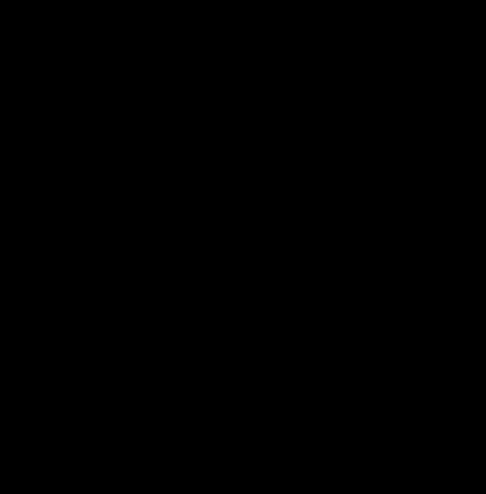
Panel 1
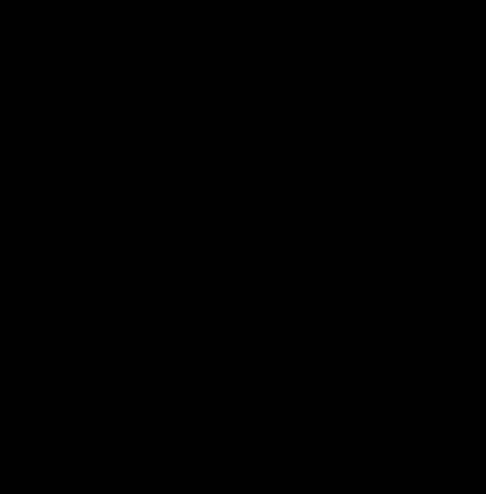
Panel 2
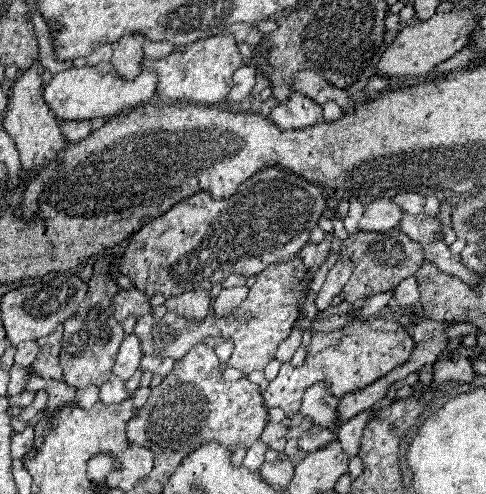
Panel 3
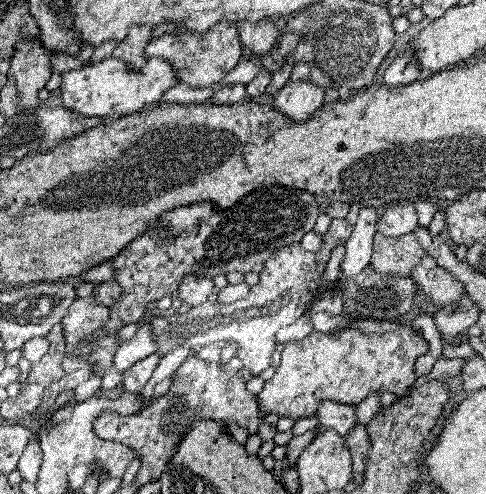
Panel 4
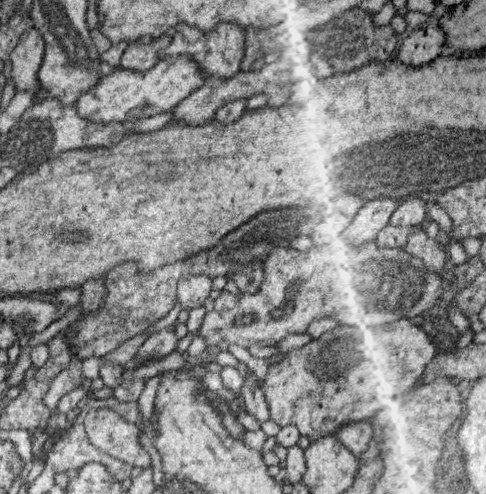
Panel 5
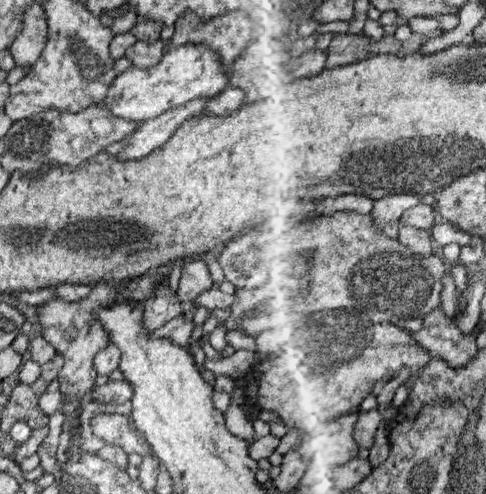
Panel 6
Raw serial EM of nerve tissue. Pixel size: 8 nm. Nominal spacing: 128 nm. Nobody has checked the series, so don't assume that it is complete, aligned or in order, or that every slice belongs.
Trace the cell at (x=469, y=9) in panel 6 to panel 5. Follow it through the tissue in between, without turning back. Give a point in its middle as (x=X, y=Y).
(x=424, y=45)

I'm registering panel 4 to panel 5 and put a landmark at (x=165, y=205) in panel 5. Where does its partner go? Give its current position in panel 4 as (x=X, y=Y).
(x=163, y=195)

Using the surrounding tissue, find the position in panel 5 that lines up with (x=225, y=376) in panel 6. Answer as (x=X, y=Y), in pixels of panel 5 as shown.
(x=226, y=378)

